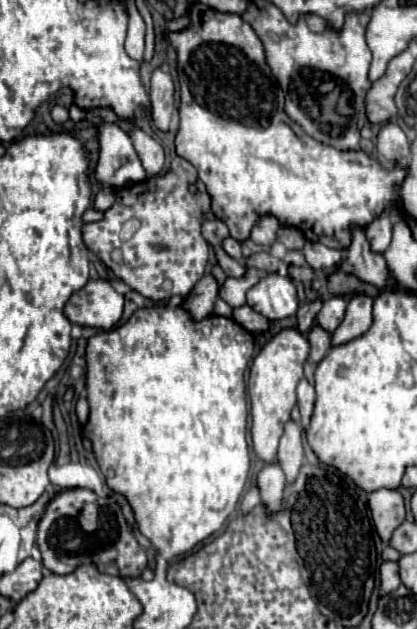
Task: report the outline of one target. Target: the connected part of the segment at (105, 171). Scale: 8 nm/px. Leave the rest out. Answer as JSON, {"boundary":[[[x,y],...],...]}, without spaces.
{"boundary":[[[99,125],[99,143],[101,151],[95,173],[103,185],[121,187],[129,181],[139,183],[147,179],[131,137],[117,125]]]}

